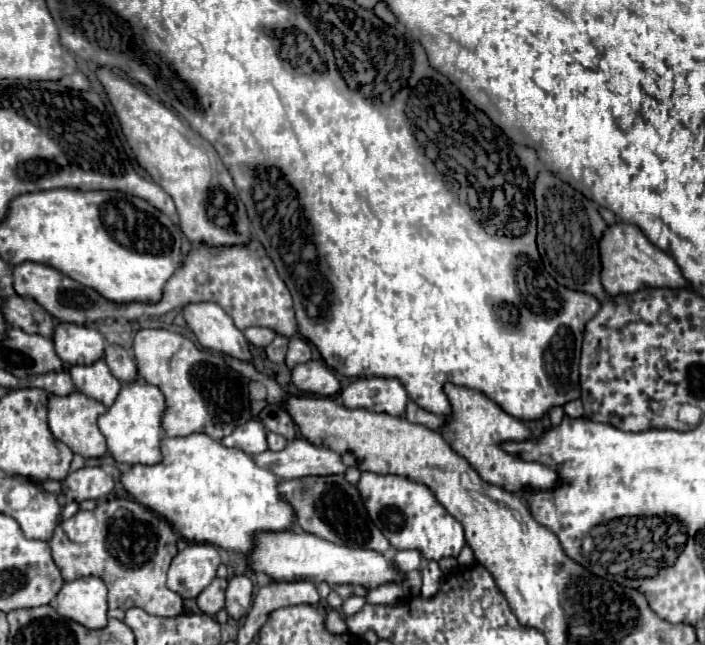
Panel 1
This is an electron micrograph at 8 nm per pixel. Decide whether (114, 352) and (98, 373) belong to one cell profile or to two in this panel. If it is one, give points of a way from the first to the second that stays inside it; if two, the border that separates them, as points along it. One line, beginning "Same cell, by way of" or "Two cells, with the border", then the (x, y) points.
Two cells, with the border (104, 358), (104, 361), (106, 361), (108, 367), (110, 368), (110, 371), (112, 372), (112, 375), (115, 375), (123, 383), (123, 385)

